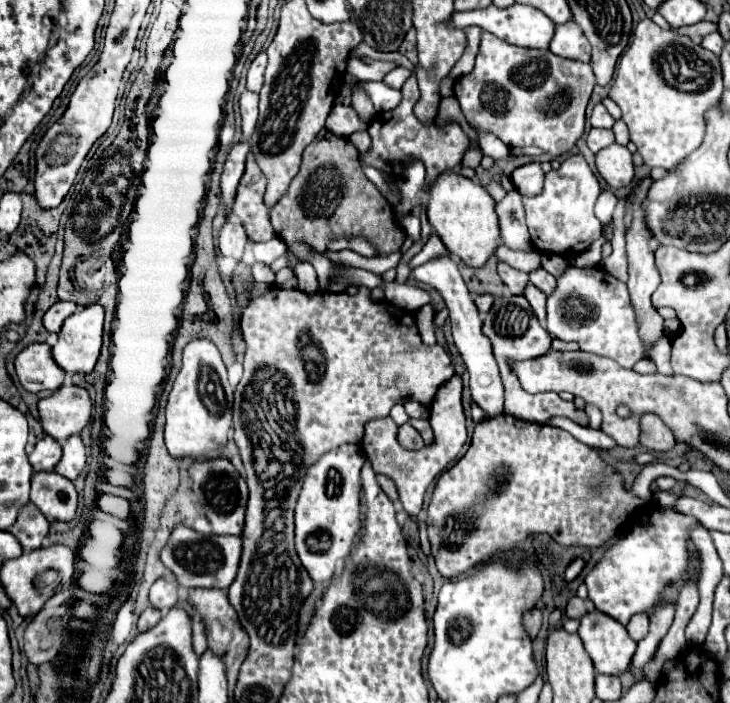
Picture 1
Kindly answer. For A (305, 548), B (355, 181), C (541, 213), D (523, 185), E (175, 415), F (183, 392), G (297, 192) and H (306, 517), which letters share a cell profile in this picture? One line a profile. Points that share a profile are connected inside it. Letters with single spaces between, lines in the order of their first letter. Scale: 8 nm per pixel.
A H
B G
C
D
E F

